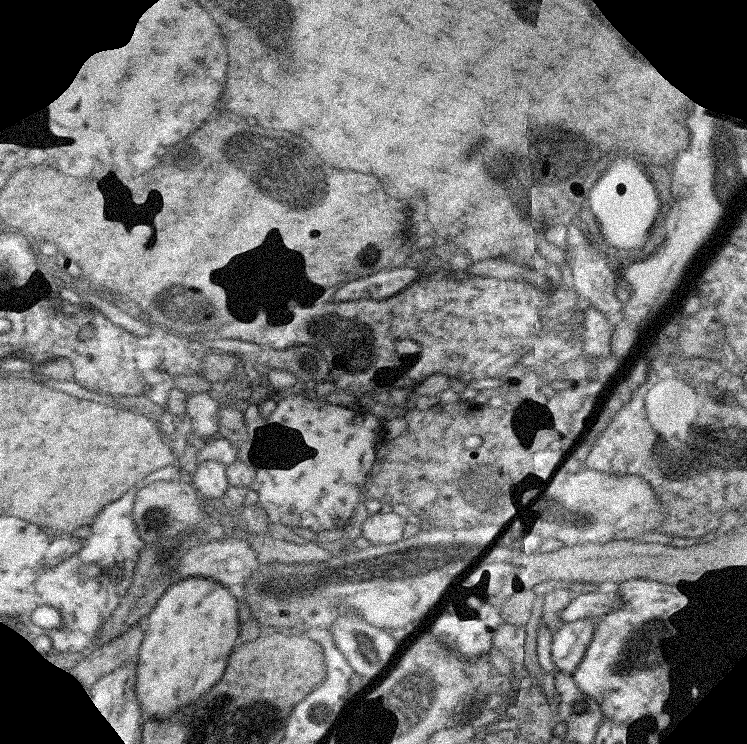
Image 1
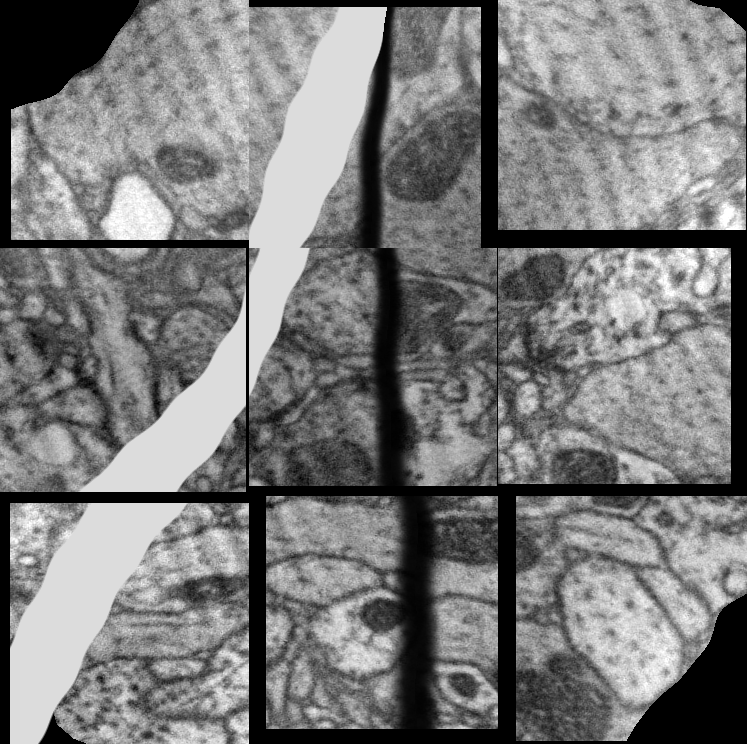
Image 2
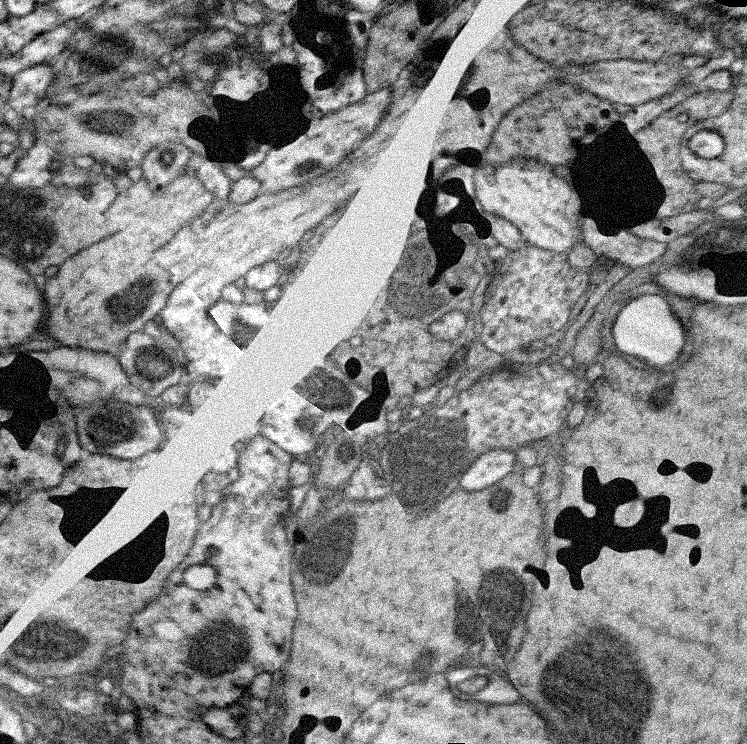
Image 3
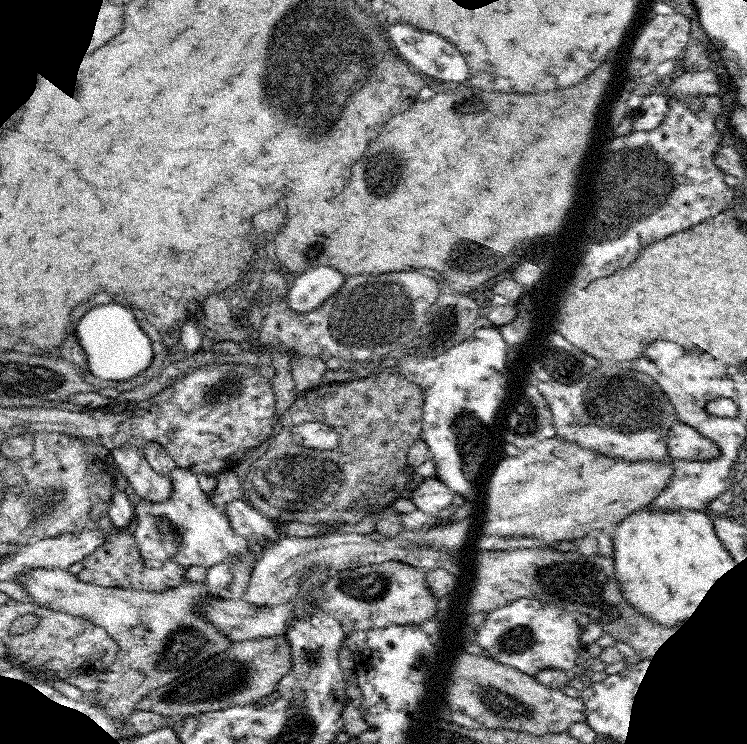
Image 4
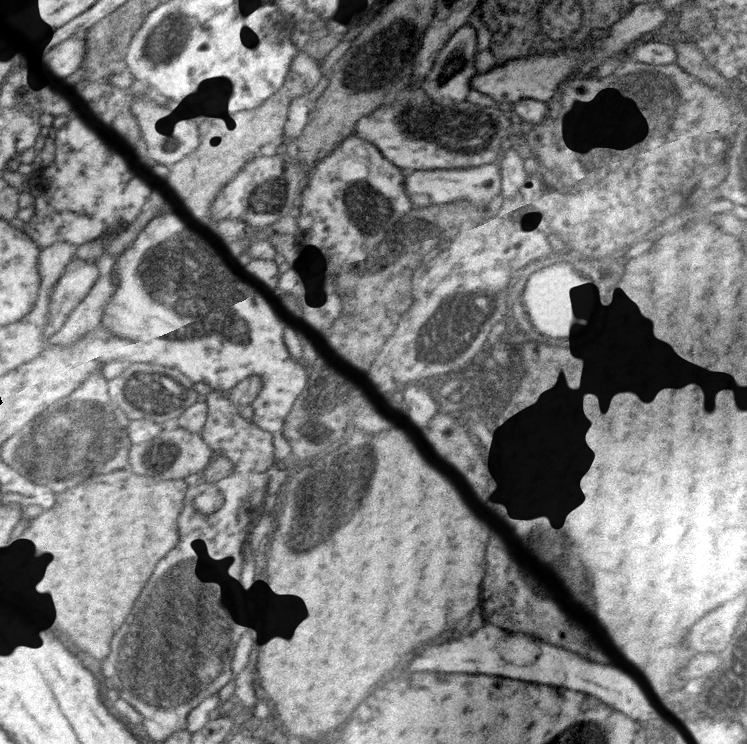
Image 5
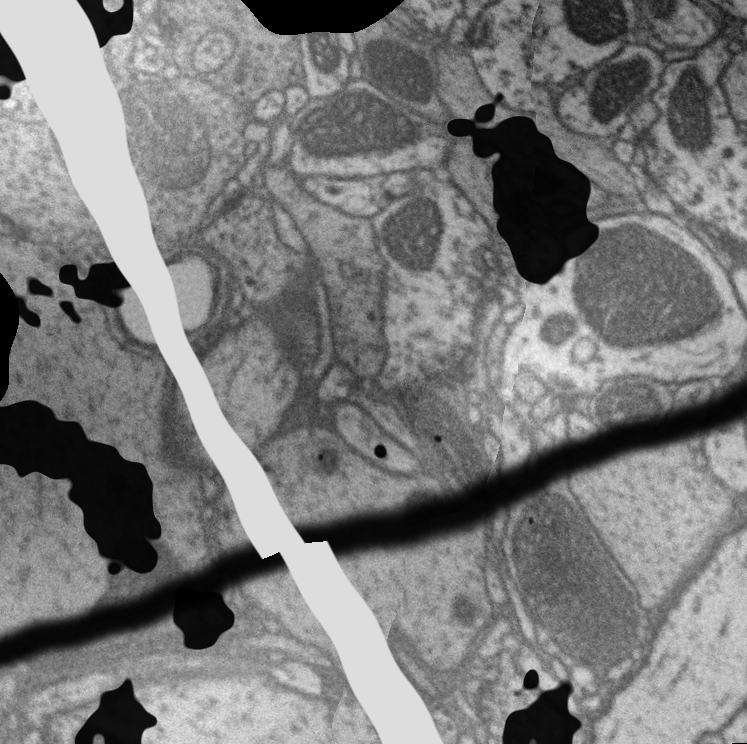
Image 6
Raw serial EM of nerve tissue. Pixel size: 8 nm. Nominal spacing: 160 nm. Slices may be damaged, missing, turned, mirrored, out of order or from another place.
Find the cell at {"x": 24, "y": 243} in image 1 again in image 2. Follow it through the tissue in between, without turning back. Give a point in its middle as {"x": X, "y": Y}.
{"x": 724, "y": 221}

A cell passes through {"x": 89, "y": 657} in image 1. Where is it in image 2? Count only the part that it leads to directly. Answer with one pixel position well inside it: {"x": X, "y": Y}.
{"x": 689, "y": 615}

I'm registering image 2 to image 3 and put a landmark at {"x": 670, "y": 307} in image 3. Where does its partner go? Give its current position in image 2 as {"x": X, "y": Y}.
{"x": 108, "y": 231}

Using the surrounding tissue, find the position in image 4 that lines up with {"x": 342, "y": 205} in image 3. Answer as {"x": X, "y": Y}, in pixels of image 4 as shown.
{"x": 324, "y": 529}

